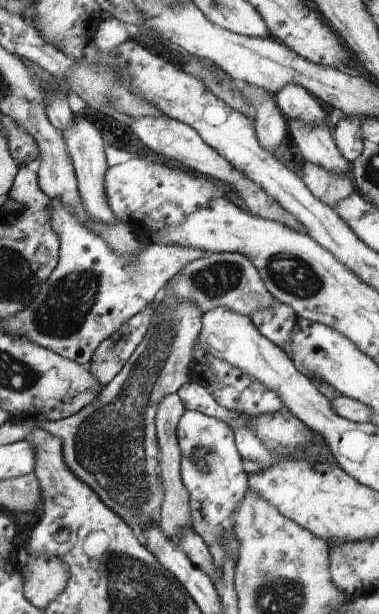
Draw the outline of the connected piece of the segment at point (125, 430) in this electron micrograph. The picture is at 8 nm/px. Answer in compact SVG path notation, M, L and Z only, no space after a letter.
M166 286L155 300L159 302L157 303L156 313L154 313L154 317L152 317L152 323L150 323L148 331L146 332L145 339L137 345L136 351L129 357L129 361L126 363L125 367L117 373L117 376L114 377L110 383L107 383L104 386L104 389L101 391L97 399L94 400L92 404L82 408L80 413L67 417L65 420L58 420L55 422L46 421L46 425L43 427L47 432L62 439L64 459L66 463L68 463L68 467L77 475L77 477L83 482L88 483L88 485L98 493L98 497L102 498L102 501L104 501L106 505L110 506L110 509L113 509L116 513L120 514L126 522L139 525L142 530L147 526L156 523L154 517L158 515L160 505L164 503L165 499L164 489L162 489L163 481L160 481L160 475L158 475L159 441L156 439L156 407L159 407L161 401L164 400L166 396L177 393L182 385L189 383L190 369L198 363L194 356L194 348L196 348L198 343L197 337L200 335L201 329L204 327L204 313L202 313L199 305L191 301L177 298L172 290L166 289Z

